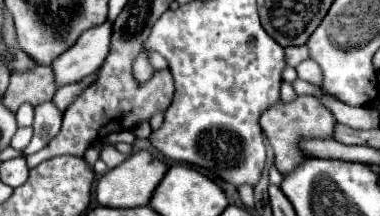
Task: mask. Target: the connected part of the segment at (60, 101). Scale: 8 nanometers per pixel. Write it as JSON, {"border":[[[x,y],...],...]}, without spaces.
{"border":[[[97,71],[91,74],[91,76],[84,78],[81,82],[69,84],[58,89],[52,98],[53,102],[55,102],[55,105],[61,112],[64,112],[69,104],[81,93],[81,90],[90,86],[95,81],[95,78],[97,78]]]}

